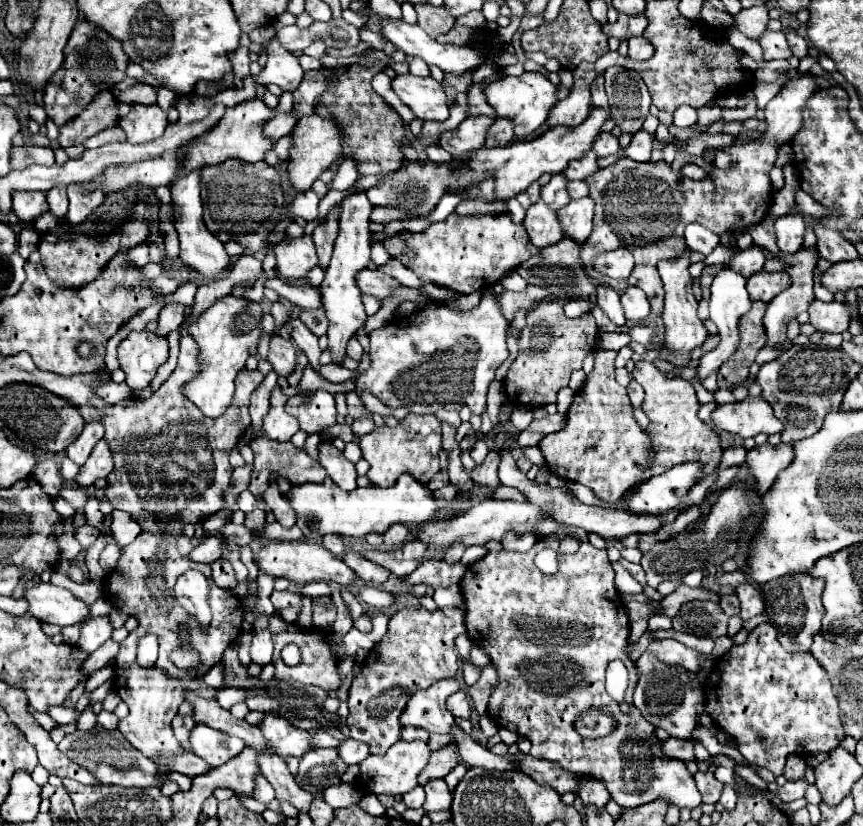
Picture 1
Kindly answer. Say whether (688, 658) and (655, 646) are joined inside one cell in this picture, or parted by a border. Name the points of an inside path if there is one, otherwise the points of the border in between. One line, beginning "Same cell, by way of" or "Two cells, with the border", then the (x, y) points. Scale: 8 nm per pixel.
Same cell, by way of (672, 648)

